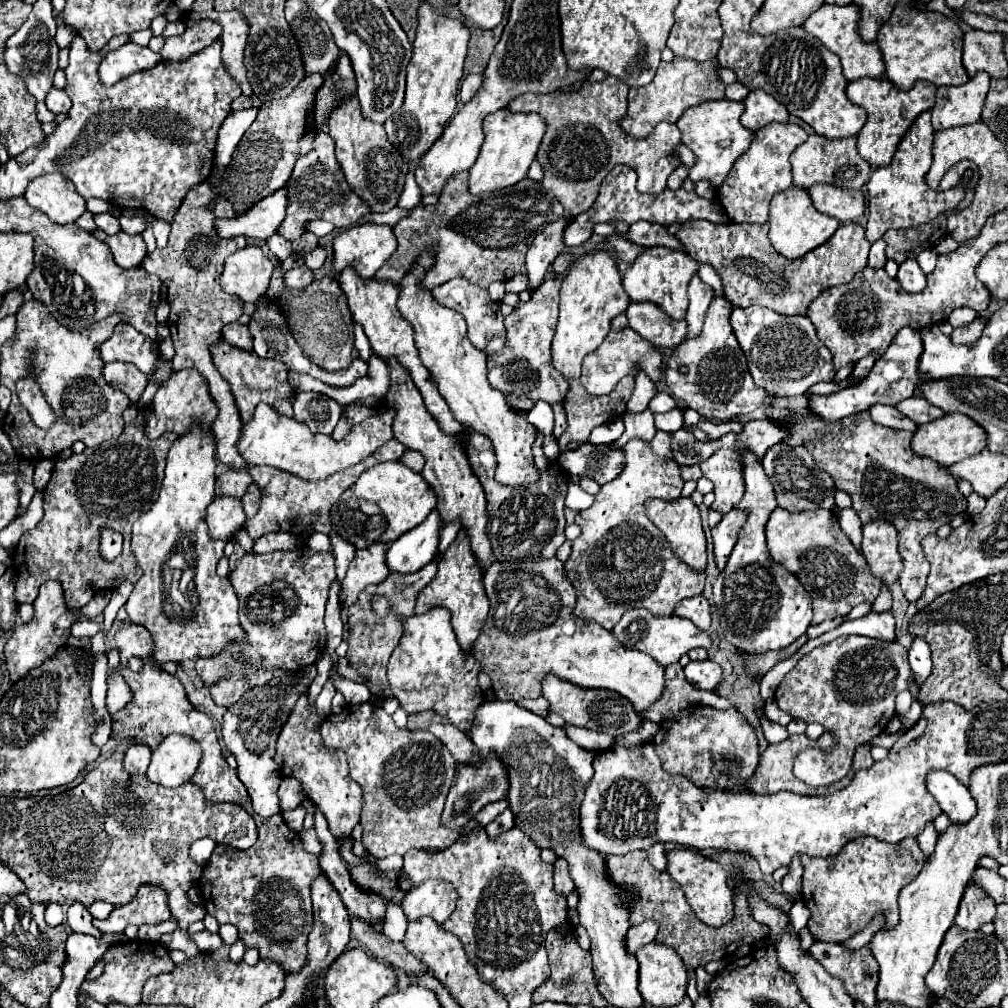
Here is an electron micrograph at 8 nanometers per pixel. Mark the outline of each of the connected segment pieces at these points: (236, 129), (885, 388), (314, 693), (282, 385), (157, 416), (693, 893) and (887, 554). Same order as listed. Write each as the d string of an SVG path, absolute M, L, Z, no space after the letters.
M255 108L241 110L241 112L231 112L227 116L227 120L223 122L223 126L219 130L219 138L217 138L217 146L215 146L215 164L213 164L215 168L229 164L231 154L241 140L241 134L253 124L255 118L257 118Z
M905 326L903 330L899 330L899 334L895 336L895 342L891 342L887 352L875 362L873 370L869 372L869 376L865 380L861 380L857 386L851 386L847 390L831 394L831 396L813 396L811 398L811 410L815 414L819 414L821 418L829 420L829 422L835 422L839 418L863 412L863 410L871 408L873 404L891 404L891 406L895 406L901 400L915 396L917 366L919 366L921 352L923 352L923 344L921 344L919 330Z
M323 652L323 654L319 656L319 660L315 662L315 666L317 666L317 676L315 676L315 680L311 682L311 686L309 686L309 700L315 700L315 698L319 696L321 688L323 688L325 682L327 682L329 668L333 668L333 660L331 660L331 656L329 656L327 652Z
M219 340L209 350L213 354L215 366L219 368L223 378L231 384L231 390L233 390L233 396L235 396L235 402L237 402L237 408L239 408L239 414L241 414L243 422L247 422L247 418L251 418L251 414L253 414L253 410L255 410L255 406L259 402L271 404L283 416L293 416L295 390L287 382L289 370L287 370L287 366L283 362L263 360L255 352L239 350L237 346L231 346L225 340Z
M189 368L189 370L179 370L173 372L171 378L167 378L161 388L157 390L153 402L147 406L145 416L147 416L147 426L145 432L149 438L159 438L165 432L175 432L175 434L183 434L191 428L191 424L195 420L199 420L205 428L211 426L215 422L219 414L219 408L215 404L215 400L209 394L209 386L205 382L205 378L201 376L201 372Z
M677 848L673 852L667 852L667 872L675 882L683 886L683 892L687 896L689 906L697 914L701 922L707 926L725 926L733 918L733 892L729 888L729 874L717 864L715 860L699 854L691 848Z
M871 520L863 524L863 554L871 572L883 584L897 582L903 562L897 552L897 530L891 522Z

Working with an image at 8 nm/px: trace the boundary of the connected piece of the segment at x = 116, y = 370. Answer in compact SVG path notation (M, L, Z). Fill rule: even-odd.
M109 362L103 366L103 378L109 386L125 392L131 400L131 404L137 404L145 386L147 376L133 364L127 362Z

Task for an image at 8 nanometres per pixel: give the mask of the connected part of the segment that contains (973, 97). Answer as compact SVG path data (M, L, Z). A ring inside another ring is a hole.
M977 72L967 84L937 88L937 102L931 110L933 128L943 130L979 122L989 90L989 80L991 76L987 76L985 72Z

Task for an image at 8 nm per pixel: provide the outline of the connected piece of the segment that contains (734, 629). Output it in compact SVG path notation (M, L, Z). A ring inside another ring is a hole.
M751 450L743 452L745 466L745 496L735 506L747 510L747 520L739 532L739 540L733 554L715 580L713 602L721 616L721 628L725 638L747 654L763 654L767 650L781 650L793 644L801 634L807 632L811 624L811 598L793 574L787 574L783 566L771 562L765 544L765 524L771 510L777 508L773 486L759 462L757 454Z

